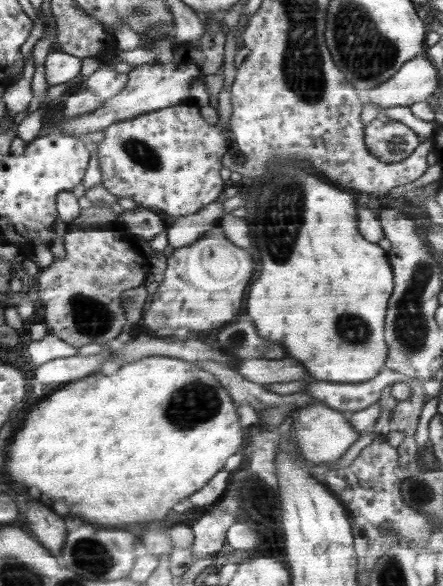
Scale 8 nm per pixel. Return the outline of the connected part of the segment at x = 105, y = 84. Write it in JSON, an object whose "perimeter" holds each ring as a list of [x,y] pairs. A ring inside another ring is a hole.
{"perimeter":[[[106,62],[89,76],[87,86],[96,94],[99,94],[106,102],[119,95],[130,84],[130,80],[130,74],[116,72],[109,65],[109,62]]]}

